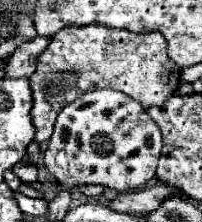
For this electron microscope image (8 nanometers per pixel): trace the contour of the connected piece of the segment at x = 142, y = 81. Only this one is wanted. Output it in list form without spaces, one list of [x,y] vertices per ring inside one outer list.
[[[104,25],[64,27],[38,57],[34,75],[30,77],[34,107],[32,123],[36,127],[34,141],[40,145],[50,139],[56,115],[64,105],[90,89],[110,87],[124,91],[136,99],[144,109],[162,105],[172,97],[180,83],[180,67],[168,57],[168,43],[162,33],[130,33],[124,29],[110,29]]]

